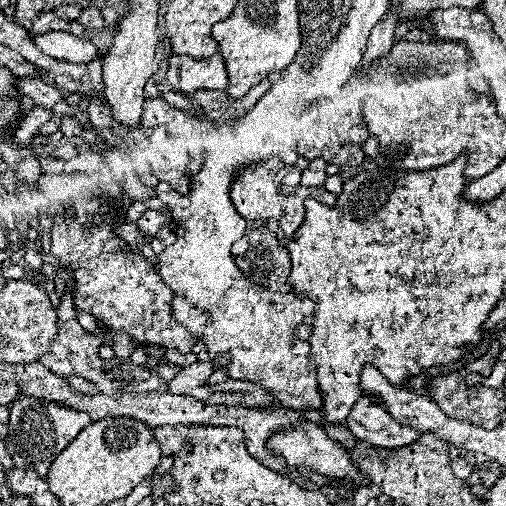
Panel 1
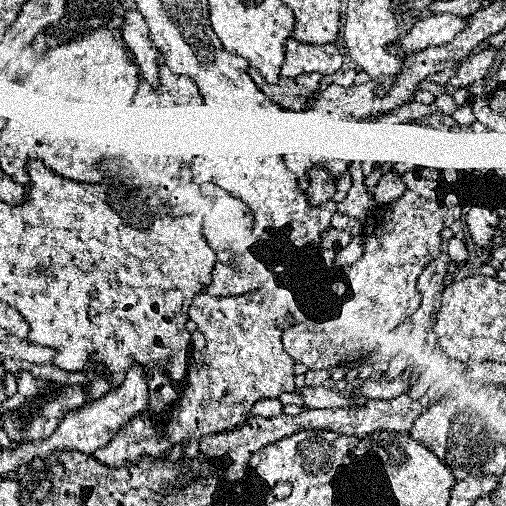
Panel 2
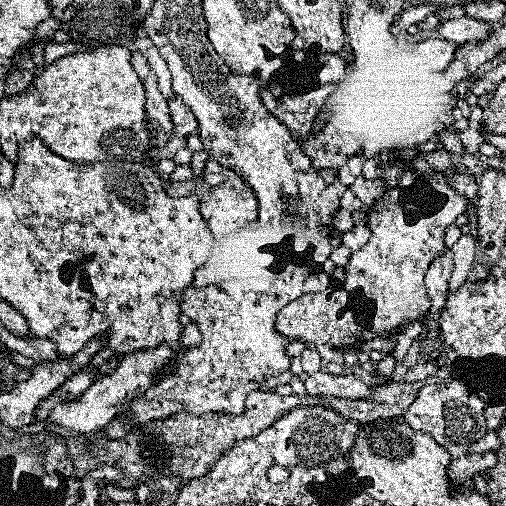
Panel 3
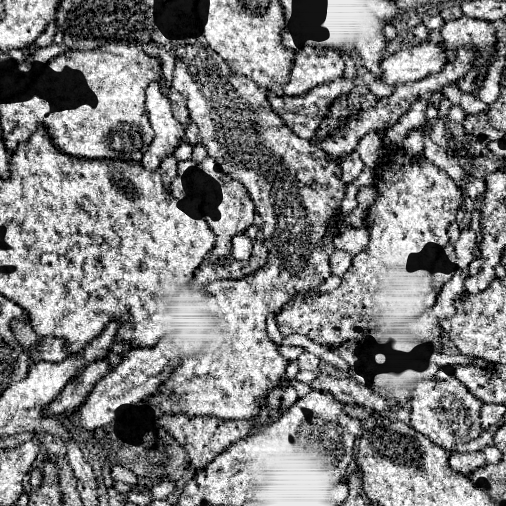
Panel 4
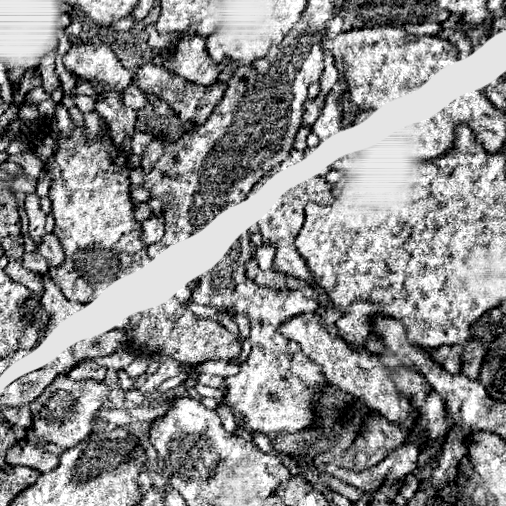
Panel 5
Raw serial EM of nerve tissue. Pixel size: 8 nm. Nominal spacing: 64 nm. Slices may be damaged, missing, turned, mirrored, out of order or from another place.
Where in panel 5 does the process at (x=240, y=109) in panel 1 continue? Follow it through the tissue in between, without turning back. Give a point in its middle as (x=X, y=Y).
(x=193, y=104)

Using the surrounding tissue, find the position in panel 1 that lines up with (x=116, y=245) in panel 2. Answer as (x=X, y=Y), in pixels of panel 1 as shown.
(x=386, y=236)

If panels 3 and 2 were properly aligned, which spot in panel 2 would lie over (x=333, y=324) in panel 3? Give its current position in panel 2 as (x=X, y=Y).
(x=337, y=344)

